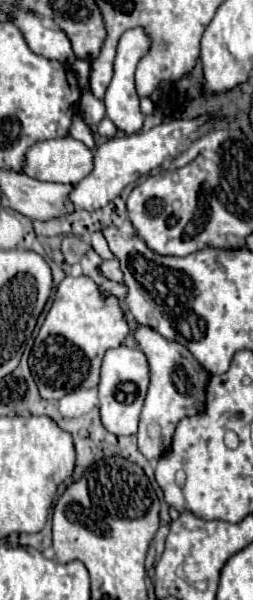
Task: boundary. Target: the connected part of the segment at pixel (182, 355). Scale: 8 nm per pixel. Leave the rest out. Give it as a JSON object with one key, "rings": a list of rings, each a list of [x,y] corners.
{"rings":[[[138,325],[134,331],[134,341],[142,353],[146,353],[148,367],[150,367],[150,387],[144,401],[144,409],[140,415],[140,429],[138,429],[138,449],[146,459],[158,459],[170,451],[172,433],[182,417],[198,415],[204,411],[206,395],[204,383],[200,385],[200,377],[204,369],[192,357],[192,353],[176,343],[164,339],[160,333],[146,325]]]}

